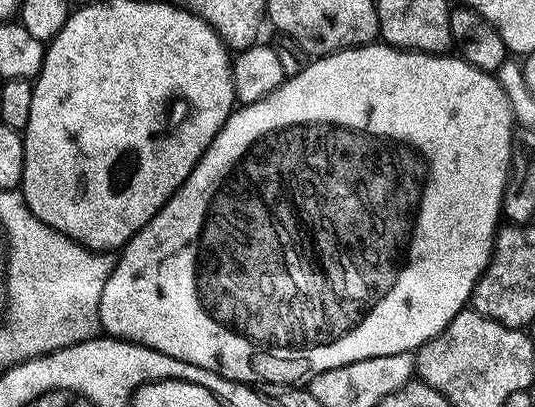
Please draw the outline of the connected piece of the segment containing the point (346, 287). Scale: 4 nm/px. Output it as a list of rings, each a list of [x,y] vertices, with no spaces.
[[[384,42],[364,44],[361,48],[345,48],[341,52],[332,52],[330,56],[322,56],[306,63],[299,74],[290,76],[267,98],[259,98],[254,104],[242,104],[227,118],[227,122],[219,130],[217,137],[211,142],[209,149],[202,154],[195,170],[179,186],[179,190],[168,200],[159,211],[129,239],[129,243],[120,249],[116,257],[111,274],[103,286],[103,294],[99,302],[97,319],[100,327],[105,328],[104,335],[115,340],[126,340],[132,344],[142,344],[153,348],[159,354],[167,354],[179,362],[187,362],[191,366],[199,366],[208,372],[219,374],[228,380],[235,380],[238,384],[256,385],[256,380],[265,384],[280,386],[282,384],[300,385],[308,381],[309,377],[319,374],[323,370],[331,370],[335,366],[347,366],[351,362],[359,362],[363,358],[383,358],[387,354],[416,353],[431,338],[435,338],[449,323],[455,314],[459,314],[470,303],[473,287],[477,285],[479,277],[485,273],[489,264],[489,257],[493,254],[493,242],[497,235],[499,221],[503,216],[503,201],[505,199],[505,185],[509,183],[511,175],[511,161],[513,159],[513,133],[515,117],[513,109],[509,107],[509,99],[499,86],[496,75],[484,72],[457,54],[430,54],[427,52],[407,52],[394,48]]]

